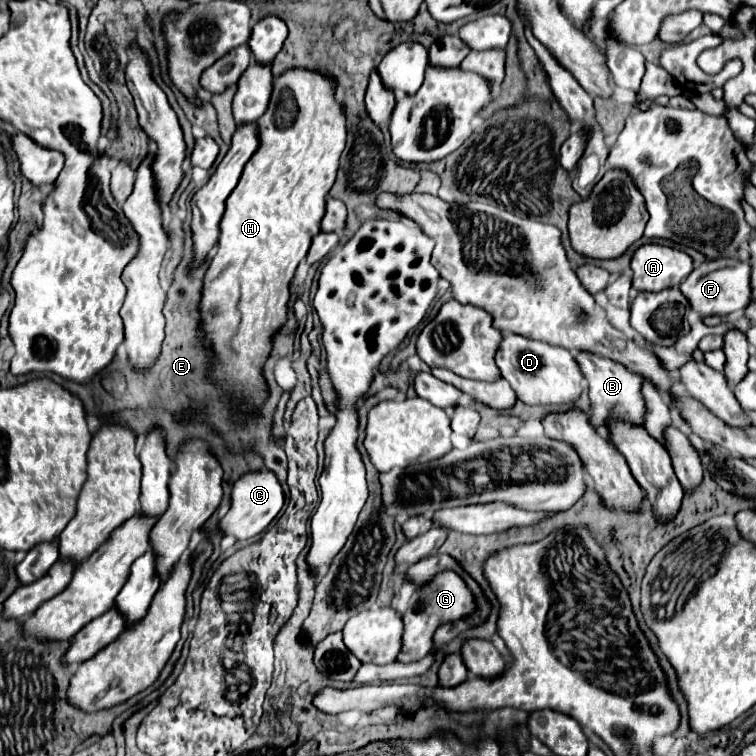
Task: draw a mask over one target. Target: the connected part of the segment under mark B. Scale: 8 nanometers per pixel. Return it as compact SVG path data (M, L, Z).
M577 352L575 356L587 384L589 384L589 398L593 404L593 418L591 424L595 424L595 428L599 428L605 436L607 436L607 428L605 428L605 420L607 416L619 416L623 420L635 420L635 424L643 424L643 412L645 412L645 404L643 404L643 396L641 396L641 376L635 372L629 372L623 364L605 358L601 354L595 352Z

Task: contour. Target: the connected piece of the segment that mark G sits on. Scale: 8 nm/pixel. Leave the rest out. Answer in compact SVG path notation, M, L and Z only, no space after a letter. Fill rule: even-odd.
M443 572L439 574L431 584L423 588L413 588L409 610L403 616L403 638L401 638L401 652L397 656L397 662L409 664L409 662L419 662L421 658L427 656L427 652L433 646L433 632L437 630L439 624L459 620L463 616L469 616L475 610L475 600L465 582L453 574L453 572Z

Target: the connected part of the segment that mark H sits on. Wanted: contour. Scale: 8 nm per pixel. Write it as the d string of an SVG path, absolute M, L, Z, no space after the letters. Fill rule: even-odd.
M293 70L293 72L285 72L281 78L275 78L275 88L273 88L273 96L271 96L271 104L267 108L267 112L257 120L259 124L259 140L261 140L261 148L259 152L255 152L255 156L251 156L251 160L247 162L245 170L243 170L243 176L239 180L239 184L235 186L235 190L231 192L231 196L227 198L225 202L225 212L223 212L223 218L219 222L219 242L217 242L217 252L209 264L209 270L205 274L205 284L203 284L203 292L201 292L201 302L199 302L199 314L201 314L201 322L199 322L199 330L203 332L203 340L209 342L209 346L213 348L215 352L215 378L221 378L221 386L223 390L231 390L231 400L237 408L241 406L263 406L265 400L269 398L269 386L267 386L267 380L263 376L263 366L271 354L271 344L273 344L273 336L279 332L279 328L287 322L287 304L289 304L289 298L291 298L291 292L289 292L289 284L293 280L293 274L299 266L299 262L307 256L307 250L311 246L311 238L315 234L319 234L319 224L321 224L321 218L325 214L325 196L329 192L329 188L333 186L335 182L335 174L337 174L337 168L339 168L339 156L345 148L345 140L347 140L347 130L345 130L345 116L343 116L343 110L341 110L341 104L337 102L335 94L337 94L337 86L321 76L321 74L315 74L315 72L309 72L309 70ZM217 350L229 350L233 356L229 360L229 364L223 362L223 370L219 372L217 370Z

